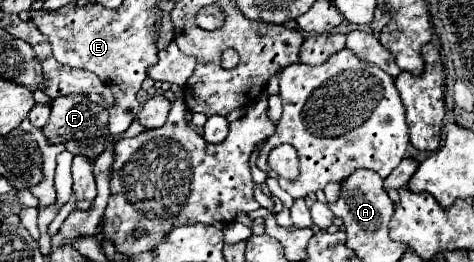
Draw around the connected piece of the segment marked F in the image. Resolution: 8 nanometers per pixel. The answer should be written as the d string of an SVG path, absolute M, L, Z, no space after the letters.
M66 94L58 96L52 102L52 114L48 124L42 128L44 136L54 142L62 142L68 152L82 154L88 158L96 158L100 150L104 150L104 130L108 122L108 110L96 102L90 102L86 94Z

